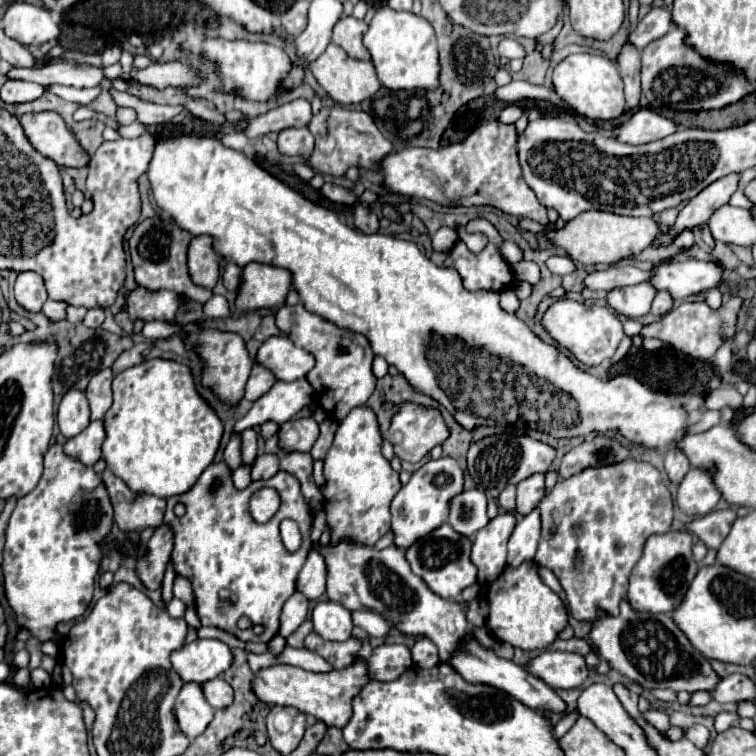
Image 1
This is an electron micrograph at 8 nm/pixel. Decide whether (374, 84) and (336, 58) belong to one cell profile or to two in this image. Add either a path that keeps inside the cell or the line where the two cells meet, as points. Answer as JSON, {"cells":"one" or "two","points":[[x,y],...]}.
{"cells":"one","points":[[354,73]]}

